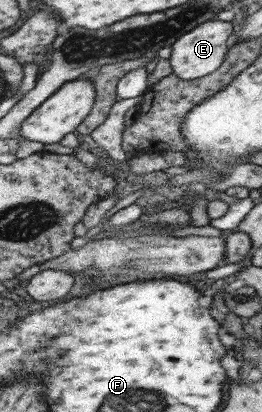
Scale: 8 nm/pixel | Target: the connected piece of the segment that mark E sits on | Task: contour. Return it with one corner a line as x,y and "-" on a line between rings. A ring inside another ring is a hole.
228,18
225,21
212,19
201,22
171,44
168,62
172,74
182,80
194,80
212,73
224,61
232,34
232,24

